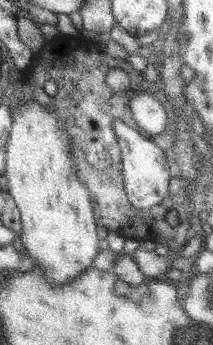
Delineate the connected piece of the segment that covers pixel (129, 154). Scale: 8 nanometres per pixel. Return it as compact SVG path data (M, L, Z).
M116 119L114 130L118 137L118 146L122 155L122 169L124 190L129 203L139 210L148 210L157 207L168 196L170 176L170 163L165 157L164 151L143 133L125 122Z

